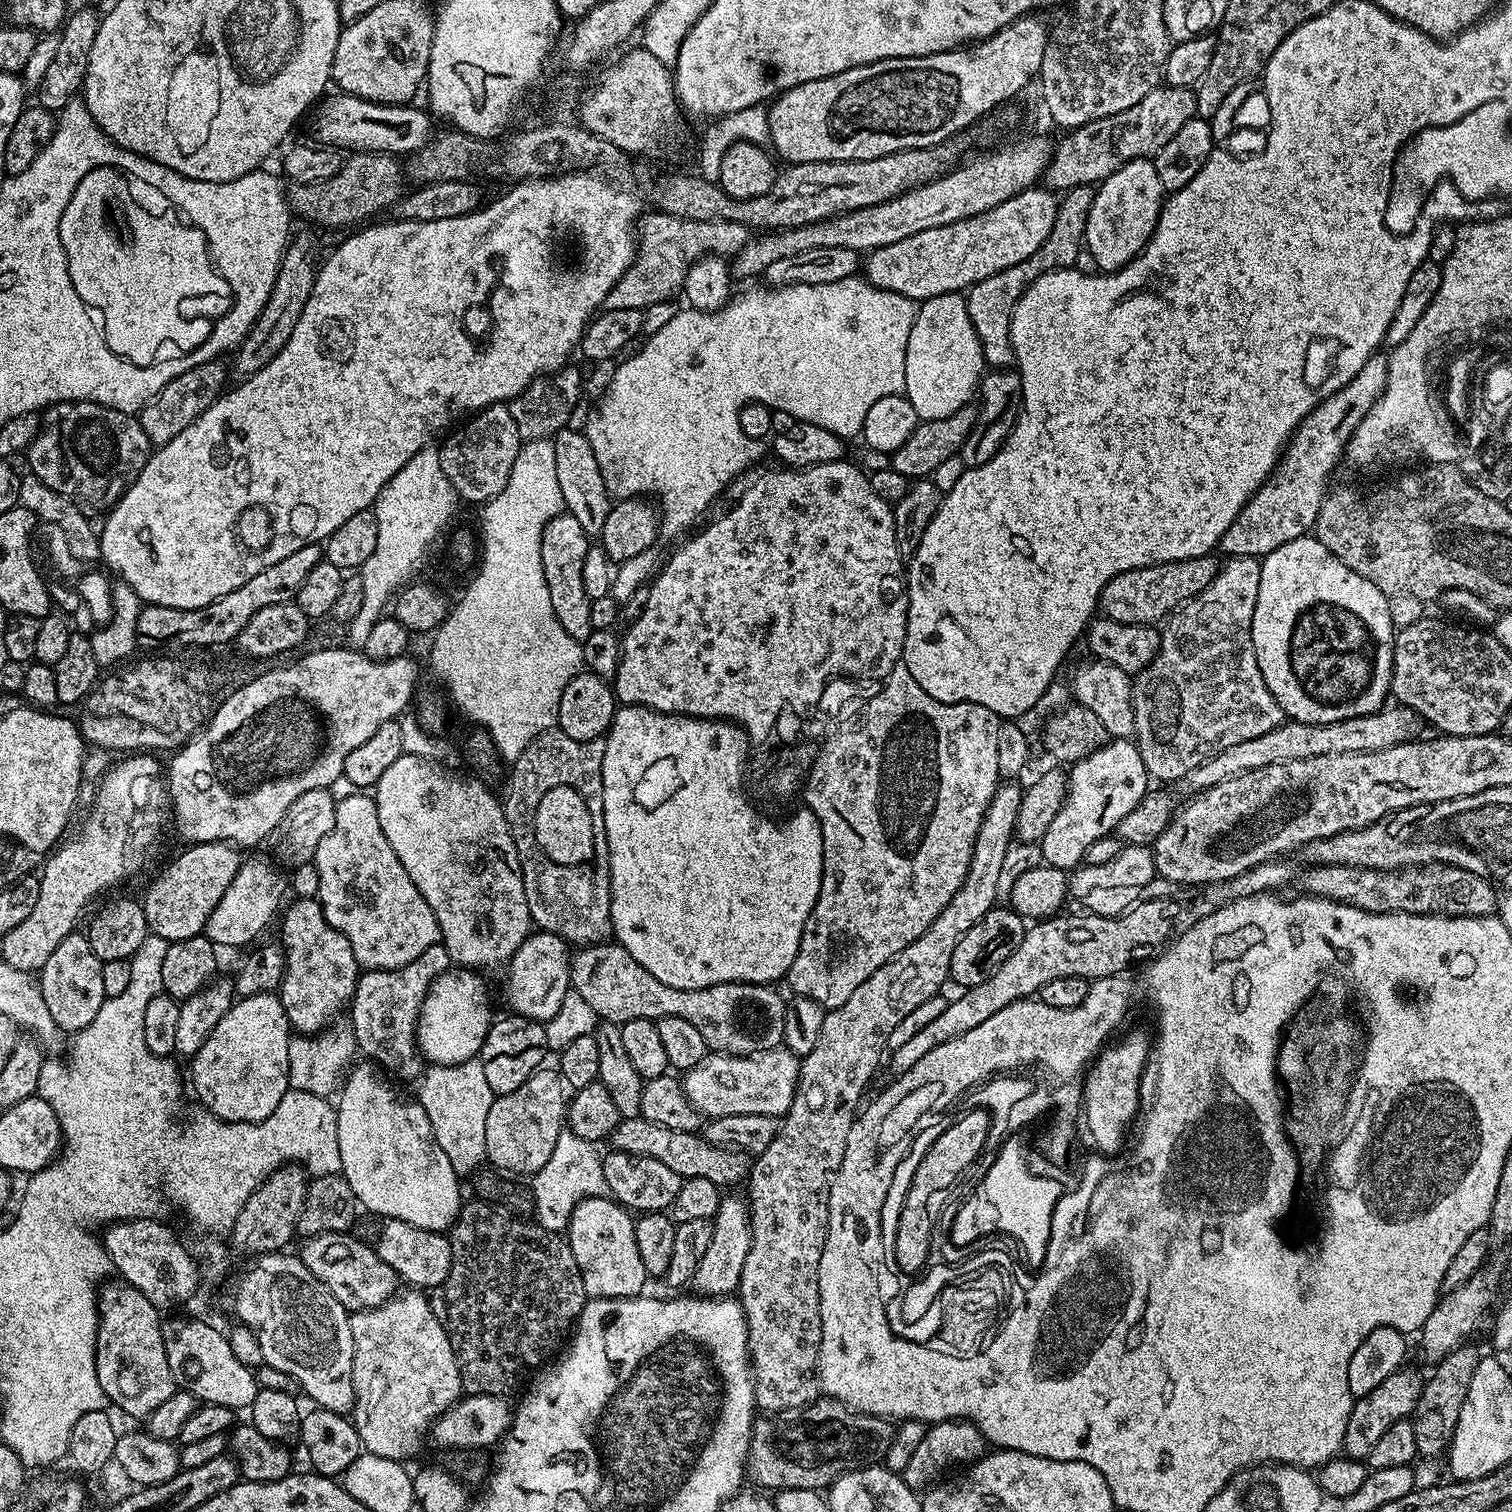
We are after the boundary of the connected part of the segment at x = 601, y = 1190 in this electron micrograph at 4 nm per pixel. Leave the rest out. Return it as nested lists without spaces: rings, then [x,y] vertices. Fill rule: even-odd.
[[[567,1126],[562,1129],[546,1166],[542,1166],[542,1170],[538,1170],[530,1180],[532,1197],[536,1203],[535,1223],[551,1232],[567,1233],[578,1202],[591,1196],[609,1195],[602,1152],[596,1148],[599,1147],[593,1141],[578,1138],[578,1134],[574,1134]]]

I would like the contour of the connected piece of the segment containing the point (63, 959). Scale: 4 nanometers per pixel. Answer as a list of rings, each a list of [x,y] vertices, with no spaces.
[[[74,930],[62,942],[58,942],[54,954],[46,958],[46,966],[38,973],[42,999],[46,1001],[46,1010],[50,1010],[50,1018],[54,1018],[56,1027],[64,1034],[75,1034],[82,1031],[98,1010],[102,1010],[102,1002],[106,999],[102,990],[102,966],[104,961],[90,950],[90,942],[83,931]]]

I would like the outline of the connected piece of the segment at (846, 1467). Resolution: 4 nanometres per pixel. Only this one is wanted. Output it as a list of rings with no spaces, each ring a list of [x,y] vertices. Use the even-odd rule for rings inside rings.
[[[817,1398],[811,1404],[799,1409],[787,1418],[757,1419],[752,1433],[752,1451],[748,1453],[750,1476],[761,1484],[759,1487],[772,1488],[814,1488],[824,1490],[835,1480],[856,1469],[867,1468],[870,1462],[879,1461],[888,1453],[892,1442],[894,1424],[883,1416],[872,1416],[868,1412],[857,1412],[840,1400]]]

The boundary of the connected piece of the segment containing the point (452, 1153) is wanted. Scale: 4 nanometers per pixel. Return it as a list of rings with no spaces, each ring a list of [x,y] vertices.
[[[479,1059],[429,1067],[419,1077],[419,1084],[418,1099],[422,1110],[426,1110],[434,1138],[438,1146],[446,1150],[457,1177],[464,1178],[467,1172],[475,1173],[481,1167],[479,1164],[483,1165],[486,1160],[486,1114],[490,1114],[494,1099],[490,1082],[486,1082],[486,1073],[482,1071]]]

